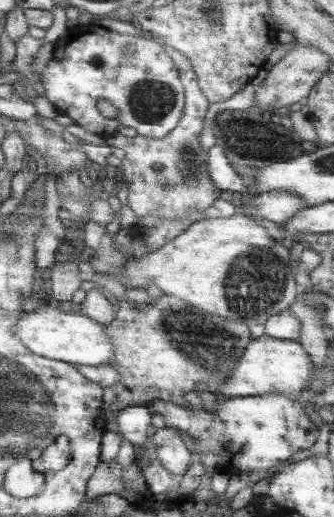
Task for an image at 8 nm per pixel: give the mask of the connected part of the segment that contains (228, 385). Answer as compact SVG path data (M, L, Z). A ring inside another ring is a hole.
M257 337L245 347L245 355L239 359L231 377L217 389L225 397L263 397L265 393L279 393L297 397L311 379L311 363L297 341L281 341L273 337Z

